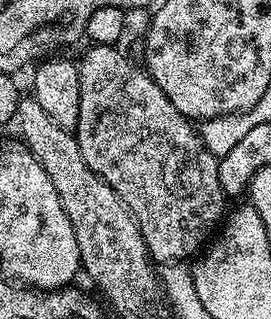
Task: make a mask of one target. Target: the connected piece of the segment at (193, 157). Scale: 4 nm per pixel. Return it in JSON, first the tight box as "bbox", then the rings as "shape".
{"bbox":[74,44,226,265],"shape":[[[92,44],[89,49],[89,52],[84,56],[84,60],[81,59],[79,61],[82,103],[78,106],[78,122],[74,129],[76,141],[82,150],[82,158],[86,158],[86,166],[90,166],[90,170],[94,170],[94,174],[101,176],[114,190],[114,194],[118,194],[118,198],[122,198],[122,202],[128,207],[130,214],[138,222],[138,230],[146,242],[148,254],[157,265],[179,264],[191,261],[209,243],[210,237],[217,231],[218,225],[226,212],[226,207],[224,208],[226,197],[222,190],[222,182],[218,182],[218,166],[220,161],[205,146],[204,138],[194,127],[193,121],[189,120],[187,116],[182,115],[178,110],[174,110],[174,102],[170,102],[170,98],[166,98],[166,94],[162,94],[162,90],[152,81],[151,76],[148,75],[147,71],[139,63],[136,65],[126,53],[119,52],[121,49],[115,44]]]}

